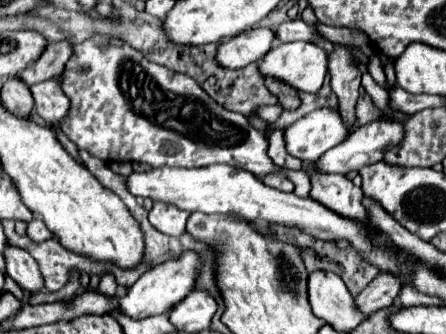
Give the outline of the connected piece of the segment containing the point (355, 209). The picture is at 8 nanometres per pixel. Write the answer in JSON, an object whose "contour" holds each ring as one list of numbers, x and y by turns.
{"contour":[[308,172,308,176,312,180,314,190,310,192,310,196,314,200,328,206,330,210,334,210,340,216,368,224,366,210,360,204,362,190,358,186,354,186,352,180,348,180,346,176,340,176,340,174,316,176,316,172]]}

